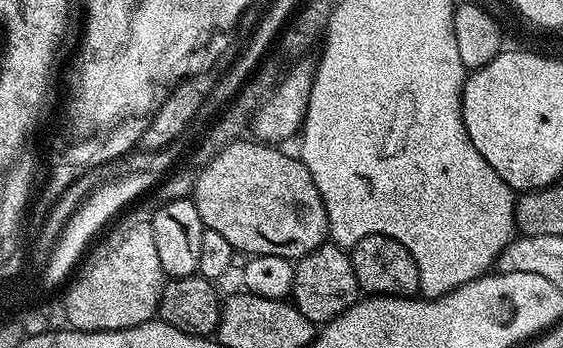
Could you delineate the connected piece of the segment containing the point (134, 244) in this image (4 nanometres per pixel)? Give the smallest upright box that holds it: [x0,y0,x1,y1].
[59,213,167,331]

